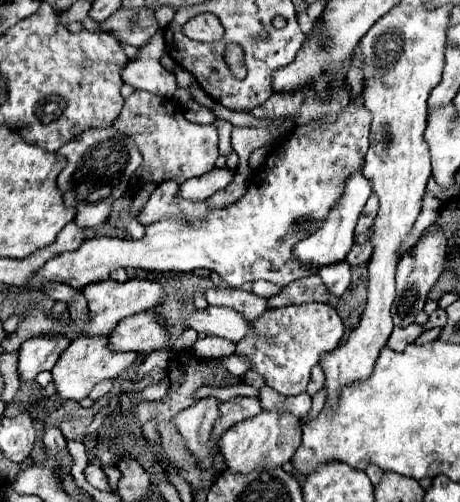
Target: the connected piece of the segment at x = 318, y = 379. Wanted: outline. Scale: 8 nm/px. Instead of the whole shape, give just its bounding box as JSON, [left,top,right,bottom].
[307,364,325,396]

